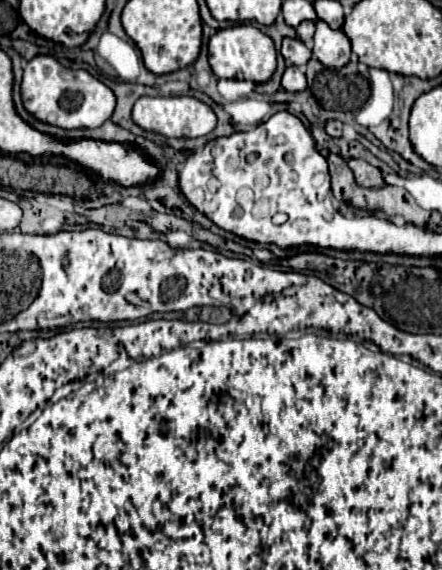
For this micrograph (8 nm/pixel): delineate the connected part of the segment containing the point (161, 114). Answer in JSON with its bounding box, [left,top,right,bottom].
[133,97,217,137]

